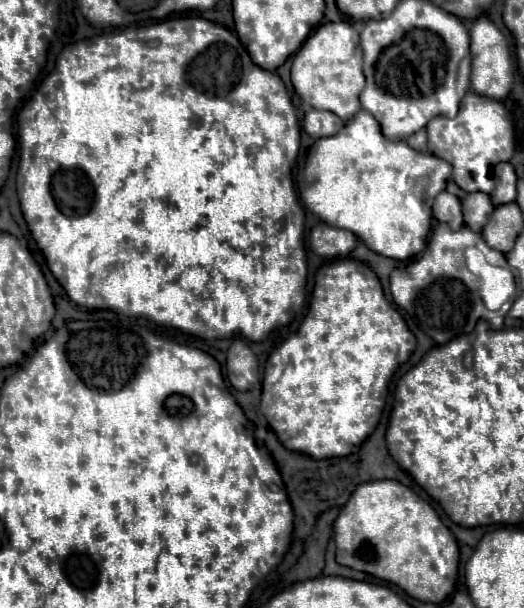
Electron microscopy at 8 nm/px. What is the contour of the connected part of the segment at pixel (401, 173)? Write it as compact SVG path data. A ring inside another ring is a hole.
M360 109L336 135L318 139L308 150L304 179L300 181L300 197L304 205L324 223L348 229L364 241L368 249L390 259L410 259L424 251L432 223L434 197L446 189L452 165L436 155L424 155L412 149L406 141L390 141L382 135L380 123Z

